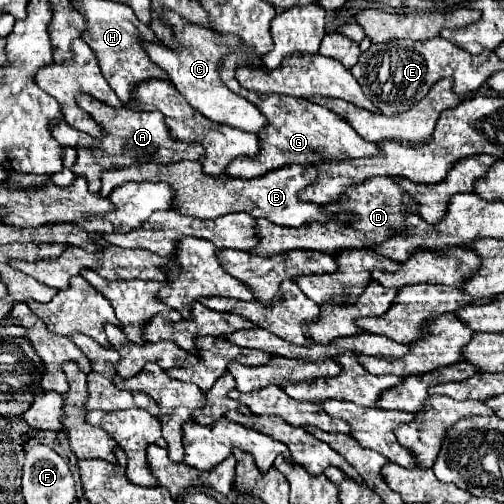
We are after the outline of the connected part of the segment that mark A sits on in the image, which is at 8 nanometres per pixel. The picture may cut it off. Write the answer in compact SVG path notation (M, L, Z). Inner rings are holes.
M78 95L78 105L90 113L90 117L104 127L104 137L100 139L98 149L78 149L78 161L74 163L74 175L82 175L88 179L88 191L100 195L100 177L106 169L122 169L142 163L178 163L182 159L202 161L206 149L200 143L174 141L170 137L170 129L166 129L166 121L162 113L146 113L134 109L114 109L90 95Z

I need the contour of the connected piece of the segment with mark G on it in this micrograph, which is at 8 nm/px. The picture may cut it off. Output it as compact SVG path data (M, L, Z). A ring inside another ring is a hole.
M230 55L230 89L248 101L252 101L270 121L270 127L266 127L262 133L258 133L262 141L262 151L254 159L234 159L230 167L226 169L228 175L232 177L242 177L242 179L256 179L262 177L278 167L292 165L292 163L316 163L316 161L342 161L342 159L358 159L358 157L368 157L376 155L380 151L378 143L370 143L346 123L342 121L334 111L316 105L306 99L294 99L286 95L260 95L254 91L246 91L240 87L238 81L234 81L234 71L232 71L232 59L238 59L240 55Z

